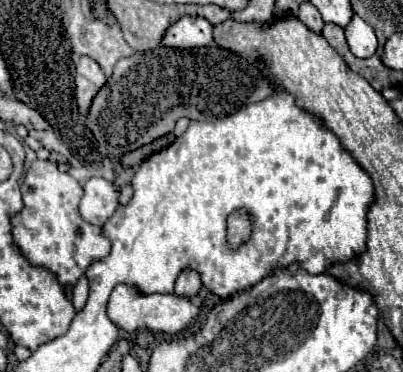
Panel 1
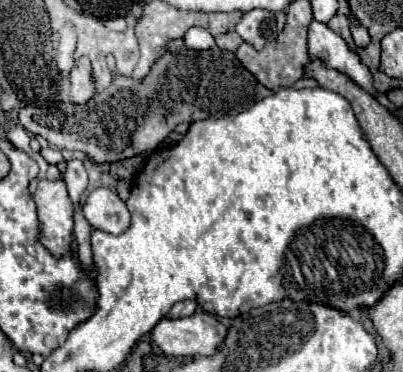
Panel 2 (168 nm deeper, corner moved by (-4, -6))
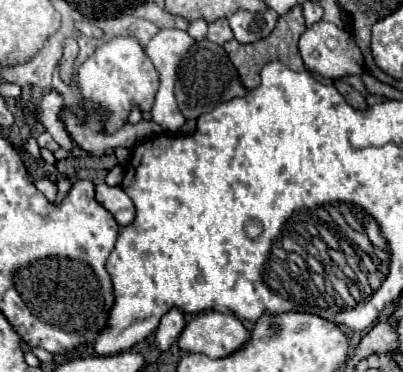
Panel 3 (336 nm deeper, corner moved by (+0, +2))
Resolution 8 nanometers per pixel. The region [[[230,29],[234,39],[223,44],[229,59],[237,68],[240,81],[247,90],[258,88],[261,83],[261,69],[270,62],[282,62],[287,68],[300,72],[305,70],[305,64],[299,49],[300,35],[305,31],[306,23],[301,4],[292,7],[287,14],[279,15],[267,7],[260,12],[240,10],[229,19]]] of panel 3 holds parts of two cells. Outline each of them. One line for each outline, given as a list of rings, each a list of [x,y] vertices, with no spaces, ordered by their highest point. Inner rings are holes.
[[[301,4],[292,7],[287,14],[279,15],[278,22],[270,33],[270,36],[257,42],[250,44],[241,44],[238,40],[233,39],[223,44],[226,53],[228,53],[229,59],[237,68],[240,81],[244,84],[247,90],[251,91],[254,88],[258,88],[261,83],[261,69],[264,68],[265,64],[270,62],[282,62],[287,68],[300,72],[305,70],[305,64],[299,49],[300,35],[305,31],[306,23],[303,16],[303,9]]]
[[[267,7],[260,12],[240,10],[229,19],[234,39],[241,44],[250,44],[270,36],[278,22],[279,14]]]

